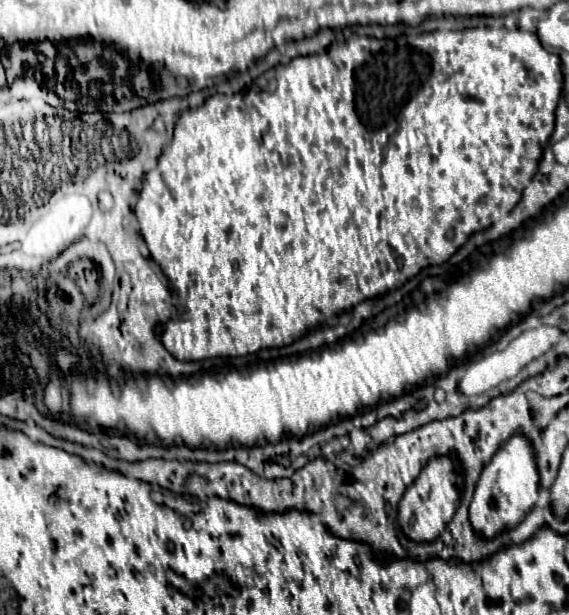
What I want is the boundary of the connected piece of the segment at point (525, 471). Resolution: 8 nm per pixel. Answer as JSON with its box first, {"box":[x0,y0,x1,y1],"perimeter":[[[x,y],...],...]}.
{"box":[469,435,539,539],"perimeter":[[[513,435],[505,447],[485,465],[473,501],[469,505],[469,521],[477,535],[483,539],[493,539],[503,529],[517,527],[523,517],[533,509],[539,497],[539,473],[535,465],[535,453],[531,441],[523,435]]]}

